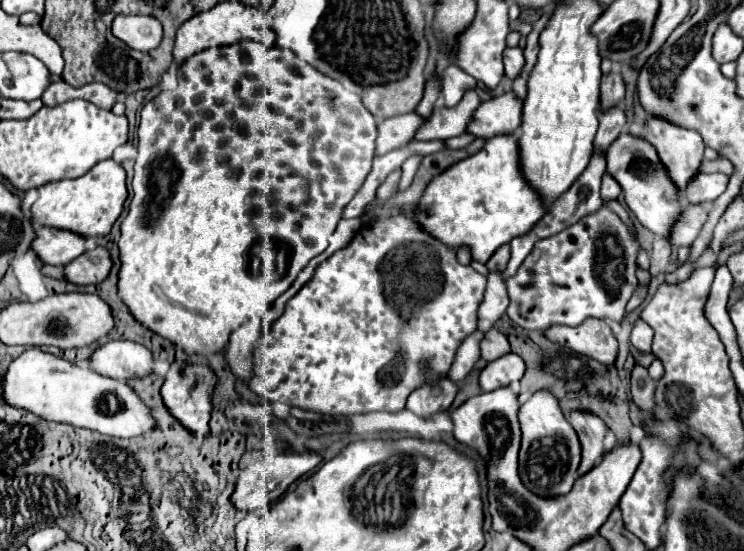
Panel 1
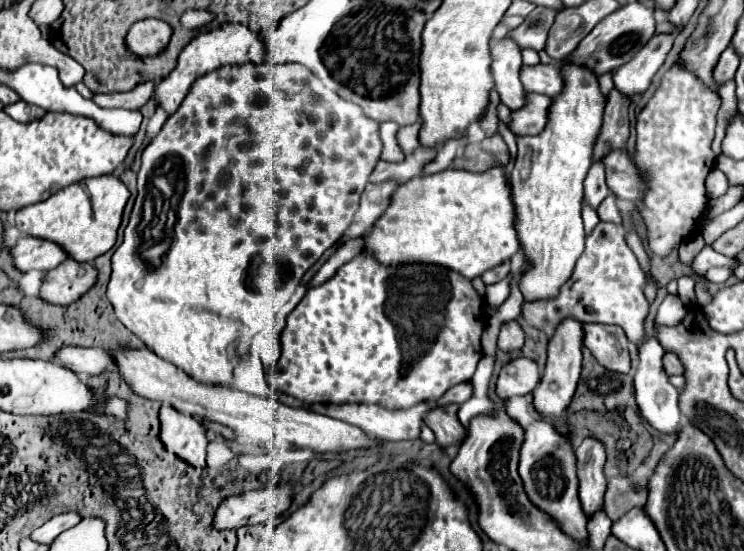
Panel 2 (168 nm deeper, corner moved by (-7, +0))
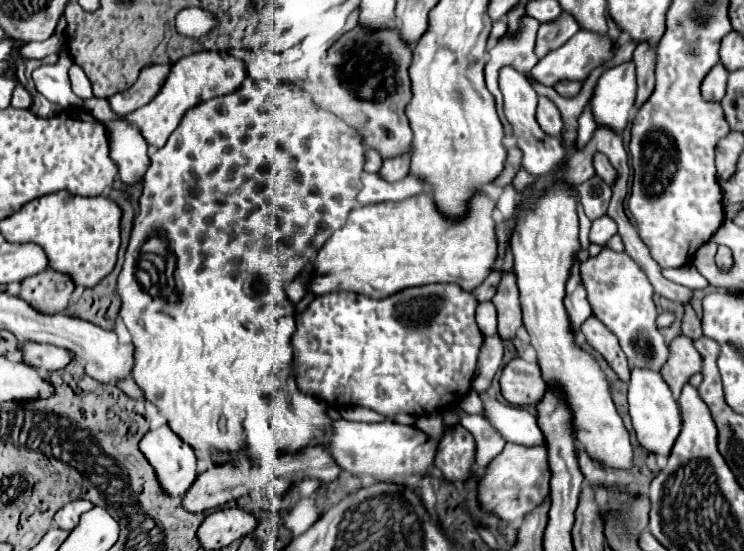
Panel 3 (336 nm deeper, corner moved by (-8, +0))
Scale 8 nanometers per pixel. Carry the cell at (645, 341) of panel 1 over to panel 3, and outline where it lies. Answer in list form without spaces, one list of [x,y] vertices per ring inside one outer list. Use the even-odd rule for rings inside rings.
[[[632,370],[632,380],[630,380],[630,390],[628,390],[628,404],[630,404],[630,418],[632,426],[636,430],[638,442],[642,448],[646,448],[652,454],[668,456],[678,434],[682,428],[682,418],[680,418],[680,408],[676,400],[672,398],[672,392],[668,384],[662,380],[658,372],[648,372],[648,370]]]

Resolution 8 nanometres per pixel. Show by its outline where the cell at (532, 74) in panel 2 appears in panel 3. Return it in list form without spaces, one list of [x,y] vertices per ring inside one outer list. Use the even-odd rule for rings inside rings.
[[[564,80],[564,84],[556,84],[556,92],[564,98],[574,98],[582,88],[582,82],[570,82],[570,80]]]

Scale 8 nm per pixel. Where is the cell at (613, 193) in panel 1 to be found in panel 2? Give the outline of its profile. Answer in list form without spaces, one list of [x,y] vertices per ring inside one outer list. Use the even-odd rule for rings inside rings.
[[[609,194],[597,208],[597,214],[601,220],[611,220],[611,222],[621,222],[621,214],[617,208],[617,196]]]

